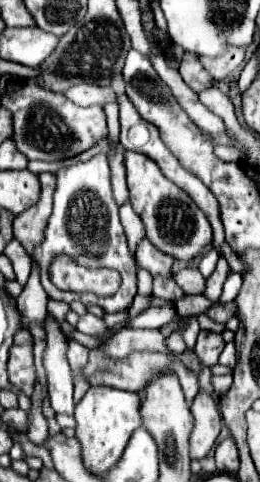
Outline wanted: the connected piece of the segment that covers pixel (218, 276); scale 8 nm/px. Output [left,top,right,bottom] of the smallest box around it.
[203,255,229,303]

